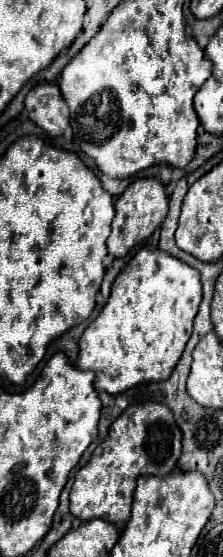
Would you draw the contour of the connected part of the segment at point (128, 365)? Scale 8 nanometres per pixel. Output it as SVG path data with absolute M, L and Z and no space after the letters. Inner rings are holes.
M140 249L124 271L112 283L112 293L102 313L86 327L82 333L78 347L78 367L84 371L94 371L94 387L96 391L106 391L110 395L118 395L138 383L146 381L164 381L174 371L194 327L194 317L198 313L202 301L202 285L200 273L182 263L180 259L160 251L160 249Z

